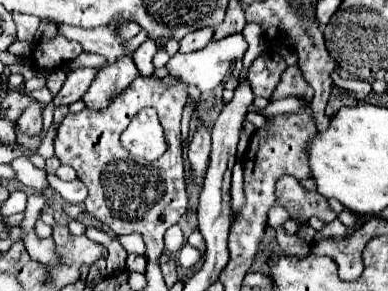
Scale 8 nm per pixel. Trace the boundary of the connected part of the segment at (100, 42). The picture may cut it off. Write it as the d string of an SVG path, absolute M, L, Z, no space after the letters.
M59 25L59 31L71 39L83 45L89 53L99 53L107 59L107 63L115 63L123 55L131 55L125 49L125 41L117 37L115 27L99 27L99 29L83 29L73 25Z

